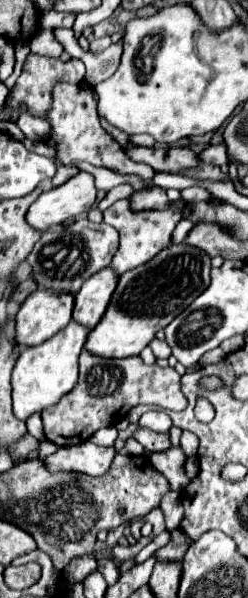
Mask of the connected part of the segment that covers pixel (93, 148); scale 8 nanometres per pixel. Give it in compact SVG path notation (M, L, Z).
M59 83L55 85L53 89L53 107L51 111L47 113L47 121L51 123L51 135L47 139L47 145L55 147L57 149L57 159L63 163L63 165L71 165L73 161L87 161L95 167L107 167L107 169L113 169L117 173L135 173L135 175L141 175L145 181L151 181L151 177L155 175L155 171L149 167L149 165L143 165L143 163L135 163L131 161L125 153L123 153L123 147L119 147L111 135L105 133L105 129L101 127L99 123L99 117L97 117L97 105L95 105L95 99L93 99L93 89L89 87L81 87L81 85L67 85L67 83Z

